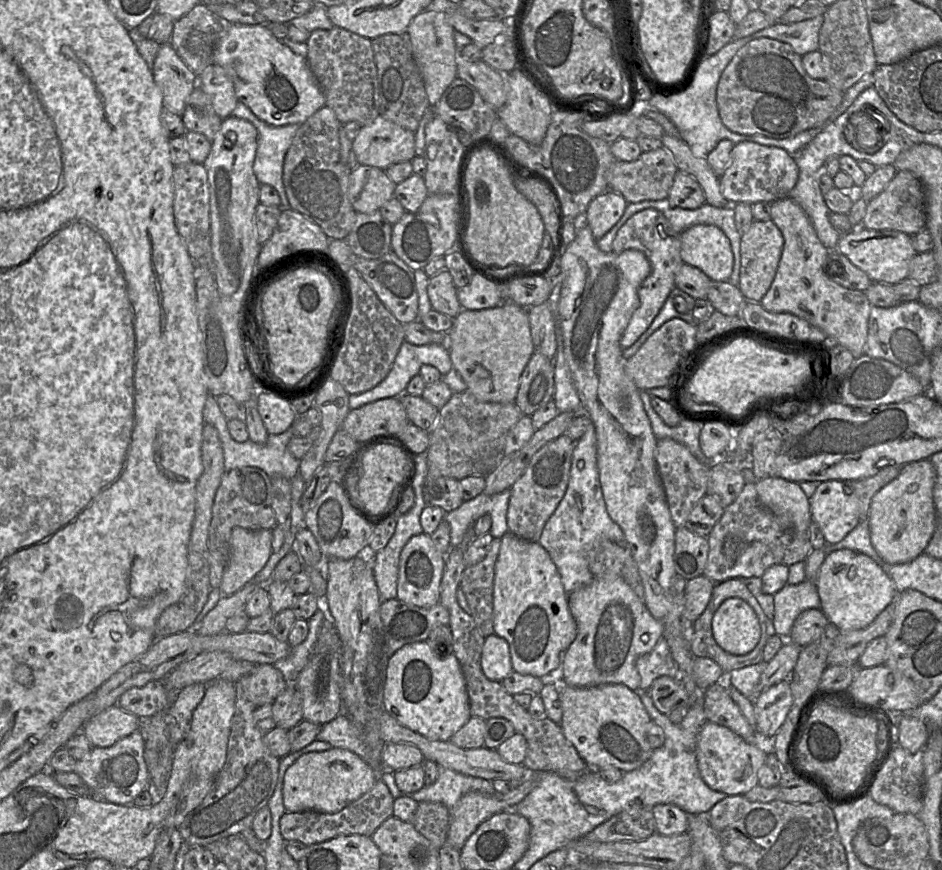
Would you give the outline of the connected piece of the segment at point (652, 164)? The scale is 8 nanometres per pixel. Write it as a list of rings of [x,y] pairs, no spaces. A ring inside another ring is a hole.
[[[664,148],[643,152],[635,161],[615,160],[606,172],[608,188],[621,194],[628,203],[668,198],[678,168],[672,155]]]

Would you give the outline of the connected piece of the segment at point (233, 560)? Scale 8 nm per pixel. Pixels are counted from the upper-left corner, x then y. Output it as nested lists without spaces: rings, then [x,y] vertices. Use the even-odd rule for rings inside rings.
[[[233,528],[230,559],[219,588],[222,597],[236,593],[254,580],[273,552],[272,537],[271,529]]]

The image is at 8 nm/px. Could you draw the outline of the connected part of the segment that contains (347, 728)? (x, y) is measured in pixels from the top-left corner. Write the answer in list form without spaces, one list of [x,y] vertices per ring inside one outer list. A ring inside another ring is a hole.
[[[345,712],[324,724],[316,740],[328,742],[335,748],[348,749],[368,762],[368,747],[361,740],[361,731]]]

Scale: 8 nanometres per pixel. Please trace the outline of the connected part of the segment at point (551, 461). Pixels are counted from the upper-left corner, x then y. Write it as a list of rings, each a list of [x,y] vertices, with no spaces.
[[[563,434],[533,455],[523,475],[511,487],[507,512],[510,532],[527,541],[539,541],[546,522],[566,493],[574,447],[575,441]]]

